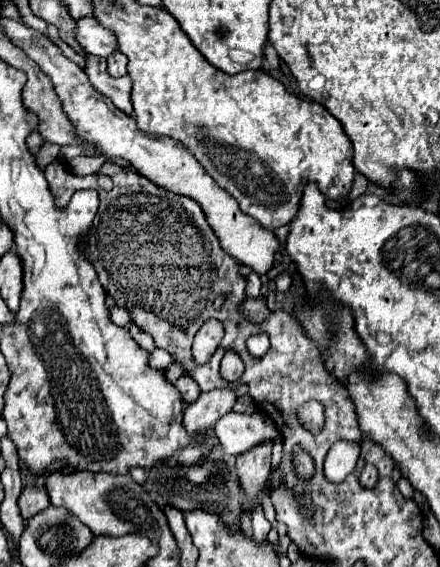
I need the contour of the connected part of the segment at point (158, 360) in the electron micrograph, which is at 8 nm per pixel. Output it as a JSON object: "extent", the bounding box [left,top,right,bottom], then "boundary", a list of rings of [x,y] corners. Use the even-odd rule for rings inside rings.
{"extent":[150,349,174,369],"boundary":[[[156,349],[156,351],[152,351],[150,365],[152,365],[154,369],[166,369],[166,367],[170,367],[172,363],[174,363],[174,357],[172,357],[168,351],[164,351],[164,349]]]}

